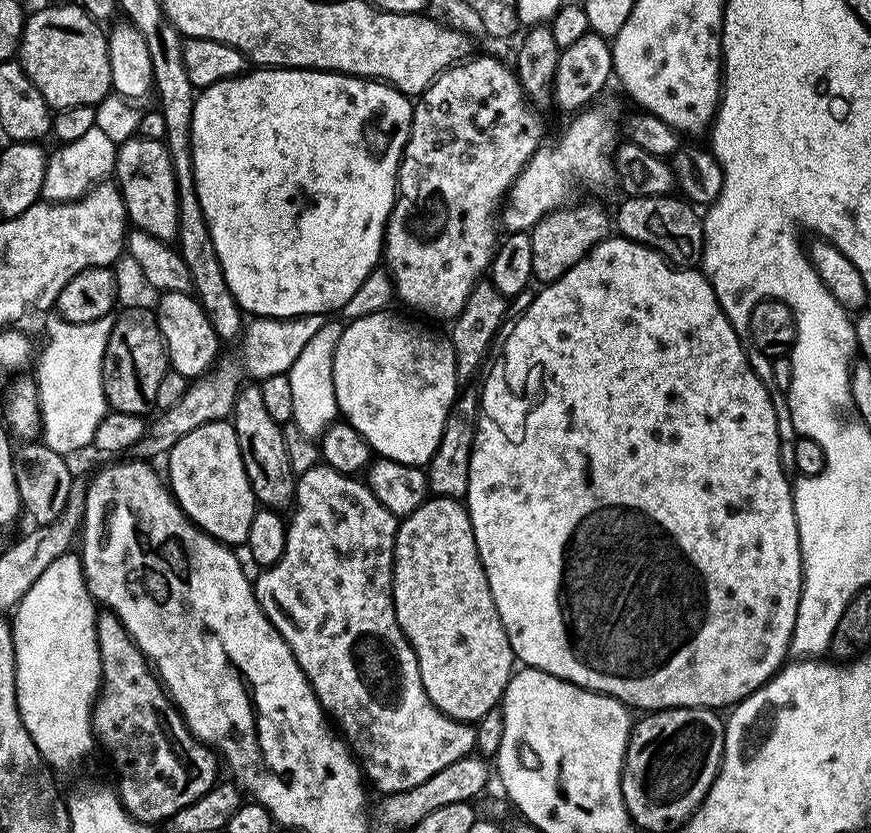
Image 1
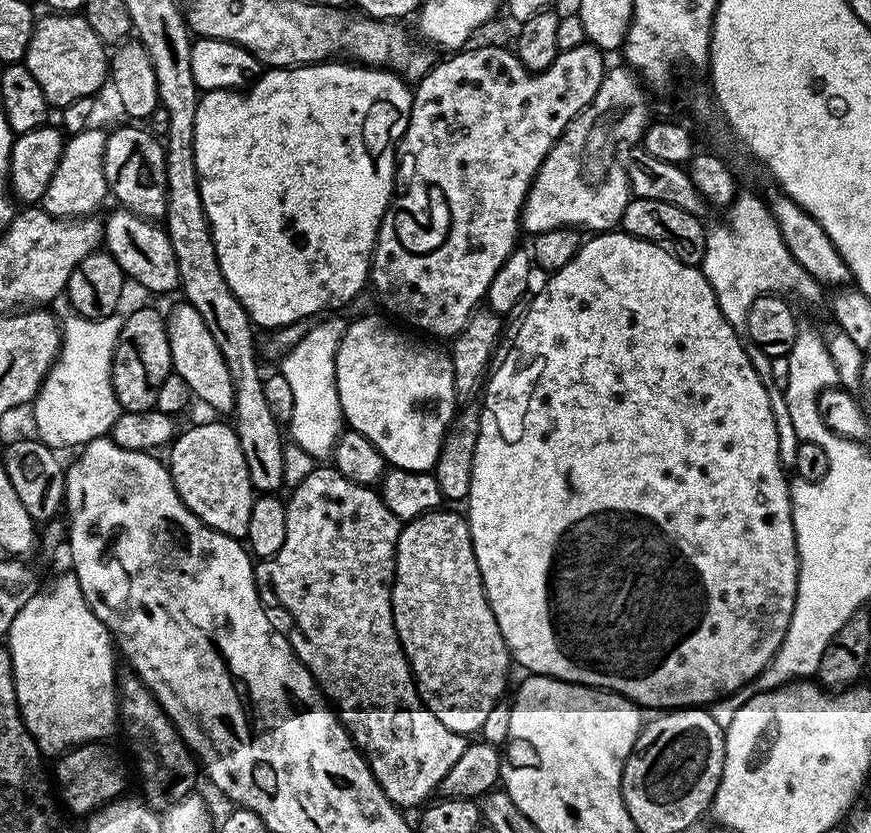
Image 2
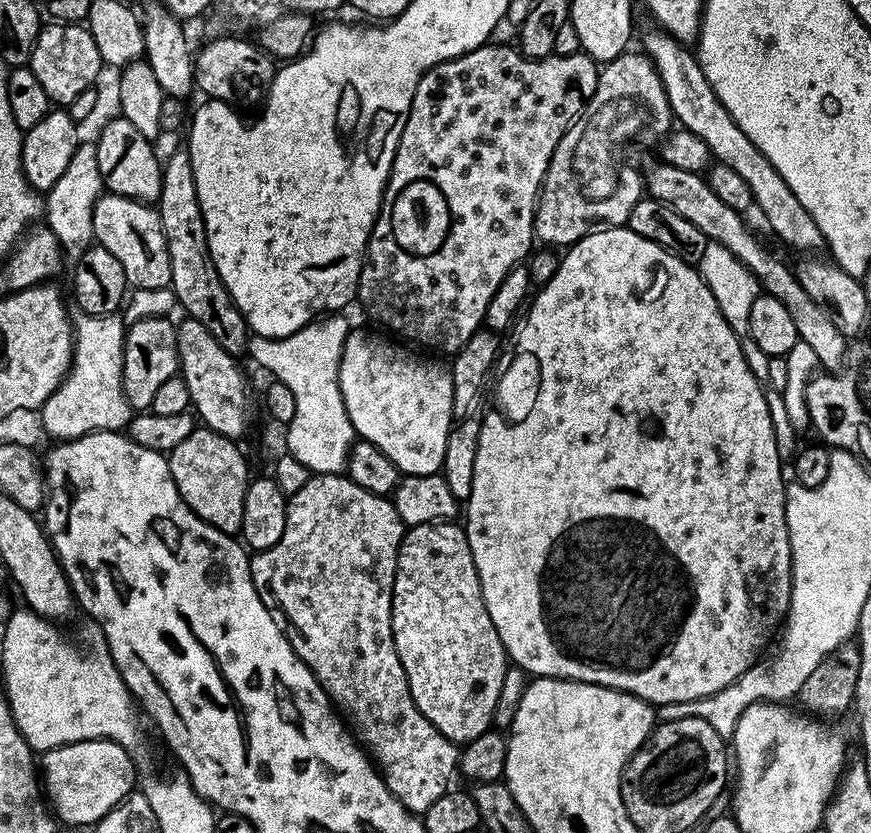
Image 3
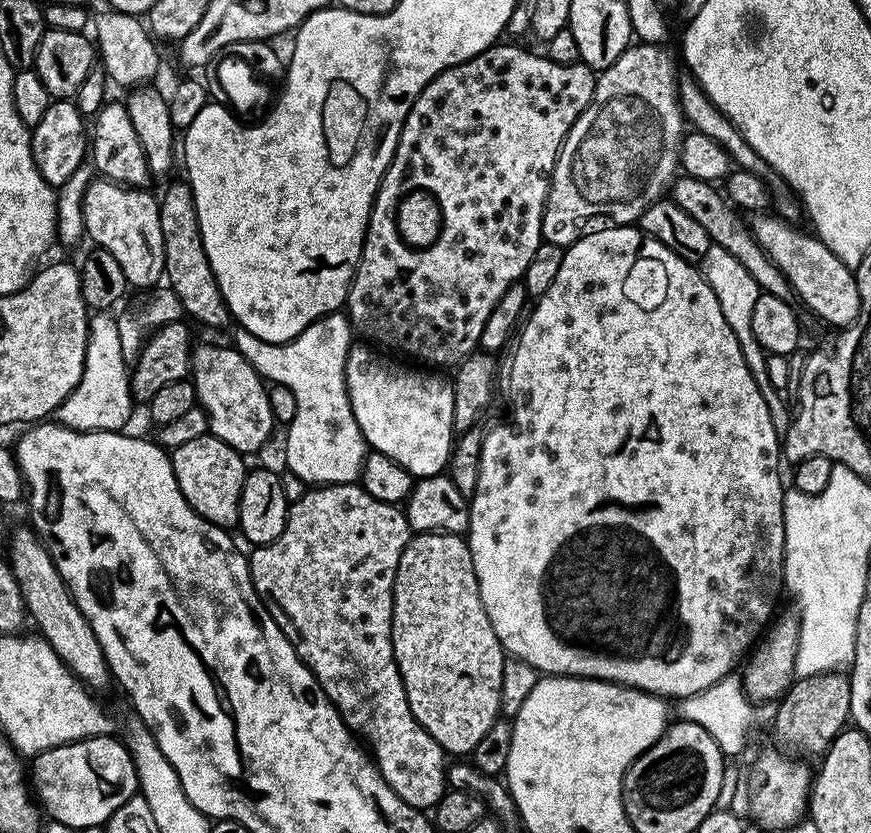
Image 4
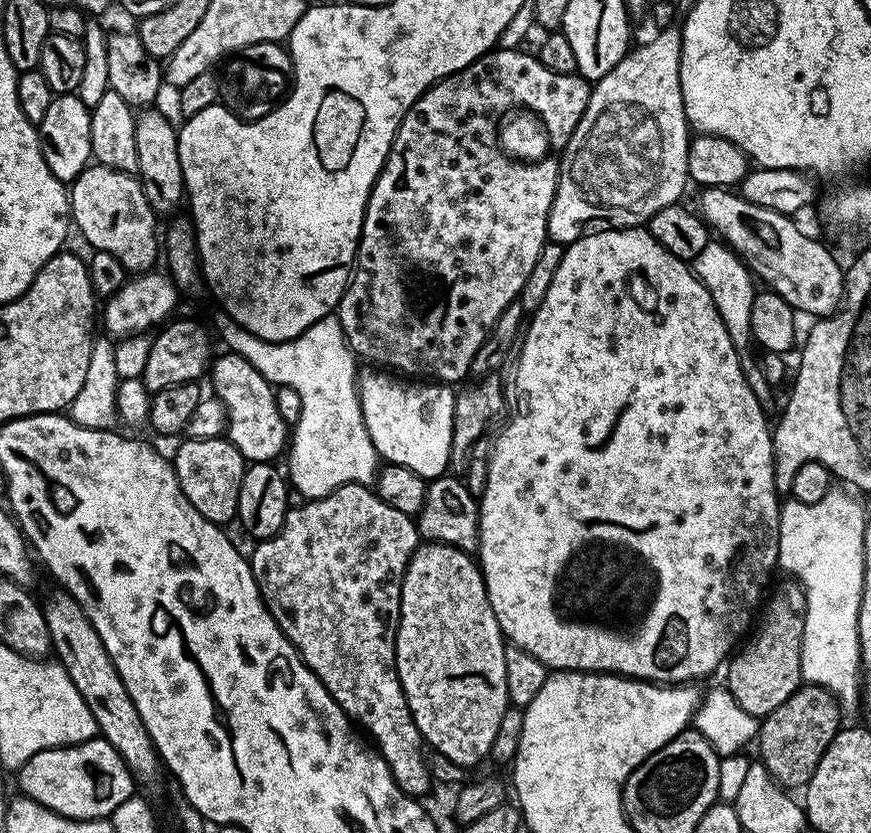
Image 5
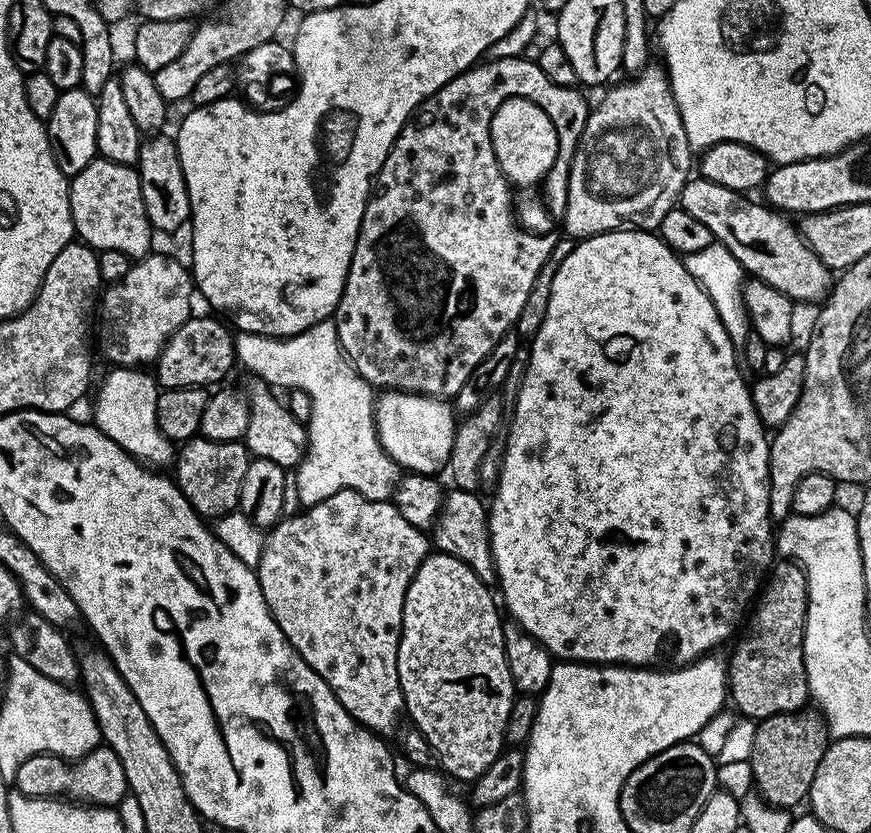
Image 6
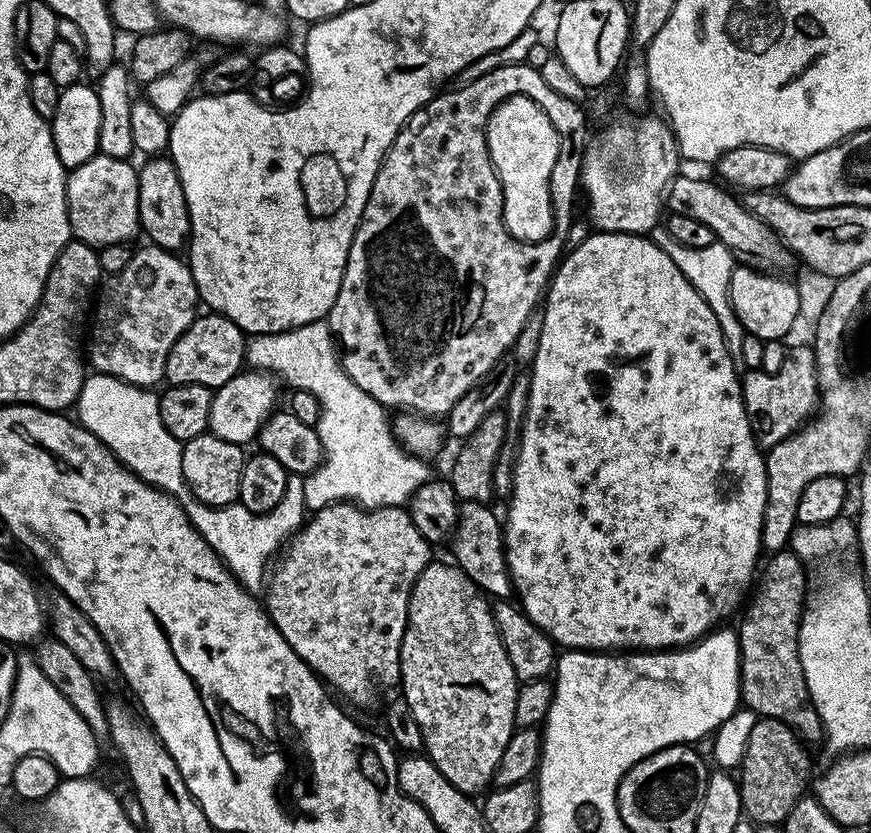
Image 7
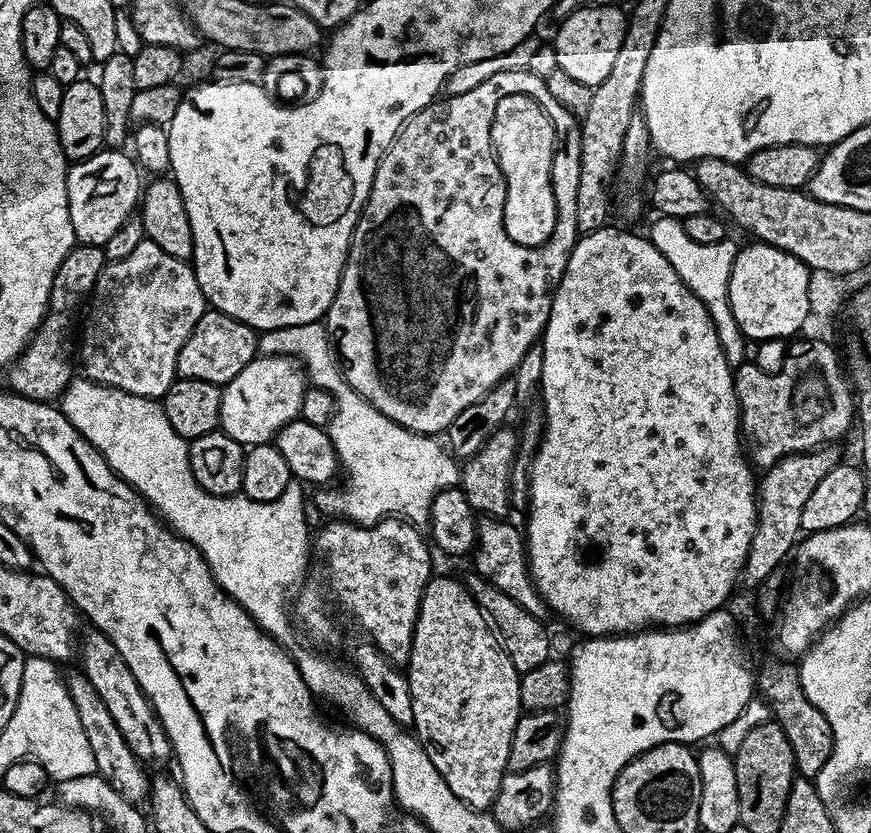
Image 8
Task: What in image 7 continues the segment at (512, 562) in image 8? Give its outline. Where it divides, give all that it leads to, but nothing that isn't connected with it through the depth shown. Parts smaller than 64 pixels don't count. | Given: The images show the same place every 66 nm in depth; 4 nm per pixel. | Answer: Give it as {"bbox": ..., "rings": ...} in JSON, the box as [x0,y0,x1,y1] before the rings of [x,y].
{"bbox":[450,502,513,598],"rings":[[[463,502],[456,519],[456,530],[452,533],[450,549],[456,557],[454,563],[480,587],[480,591],[489,598],[508,598],[513,595],[512,576],[508,572],[508,563],[504,553],[504,526],[501,517],[488,504]]]}

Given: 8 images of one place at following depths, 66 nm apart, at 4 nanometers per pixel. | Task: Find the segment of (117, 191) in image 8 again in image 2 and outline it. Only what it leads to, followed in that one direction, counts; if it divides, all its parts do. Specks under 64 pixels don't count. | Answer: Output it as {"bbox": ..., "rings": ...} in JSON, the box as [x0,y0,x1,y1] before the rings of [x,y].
{"bbox":[103,210,180,294],"rings":[[[115,210],[103,221],[106,252],[116,260],[125,277],[140,282],[149,294],[172,292],[180,288],[178,258],[174,258],[174,246],[170,246],[167,231],[159,223],[144,220],[127,210]]]}

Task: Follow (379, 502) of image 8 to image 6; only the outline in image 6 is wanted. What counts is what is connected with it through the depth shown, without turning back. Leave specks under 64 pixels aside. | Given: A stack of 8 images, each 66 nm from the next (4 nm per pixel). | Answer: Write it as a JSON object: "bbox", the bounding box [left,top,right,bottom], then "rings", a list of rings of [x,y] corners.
{"bbox":[234,319,398,506],"rings":[[[331,319],[318,322],[314,326],[310,326],[304,332],[299,332],[296,336],[289,336],[287,338],[273,338],[270,336],[258,336],[255,332],[237,331],[234,336],[236,342],[236,359],[239,367],[249,368],[252,371],[253,377],[266,381],[270,386],[277,386],[276,384],[288,384],[289,389],[297,388],[298,390],[306,390],[306,394],[310,394],[310,418],[307,422],[308,429],[308,451],[304,453],[303,460],[296,465],[294,469],[294,483],[298,490],[298,498],[301,505],[307,506],[309,504],[317,504],[326,498],[330,498],[330,494],[338,494],[338,490],[354,490],[361,492],[366,498],[371,500],[387,500],[391,497],[392,492],[396,489],[396,482],[398,479],[398,466],[386,454],[386,450],[380,444],[380,439],[376,433],[376,409],[374,407],[374,389],[371,384],[365,382],[356,369],[353,368],[352,363],[349,362],[348,357],[340,348],[340,339],[336,336],[336,325]]]}

